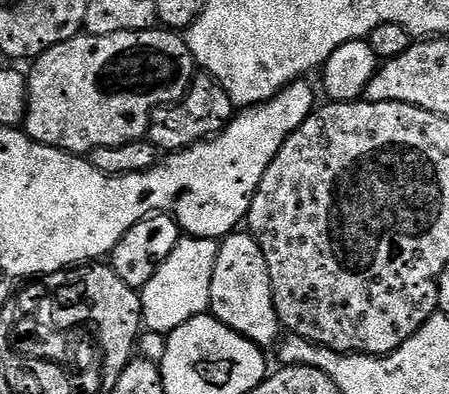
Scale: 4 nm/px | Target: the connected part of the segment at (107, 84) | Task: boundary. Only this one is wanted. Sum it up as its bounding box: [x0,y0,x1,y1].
[24,29,196,157]

